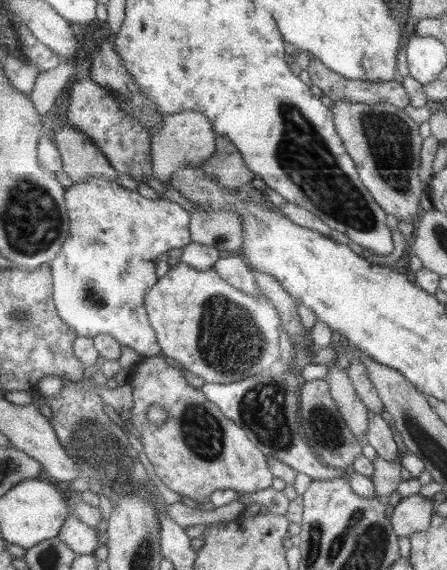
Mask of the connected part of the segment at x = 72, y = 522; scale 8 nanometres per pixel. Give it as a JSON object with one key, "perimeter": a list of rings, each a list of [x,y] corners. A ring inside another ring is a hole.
{"perimeter":[[[73,514],[64,520],[57,537],[77,554],[94,553],[101,545],[98,541],[98,530],[86,525]]]}

